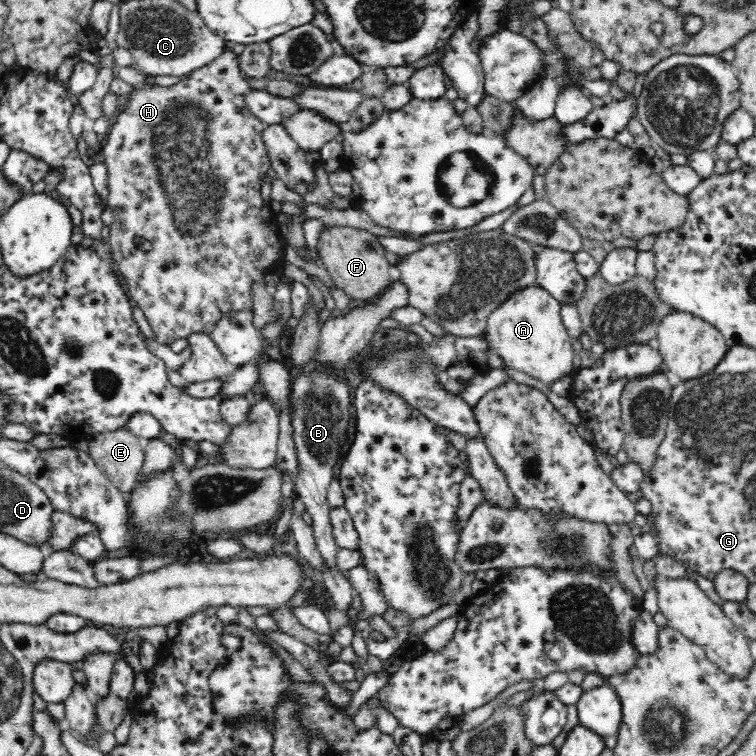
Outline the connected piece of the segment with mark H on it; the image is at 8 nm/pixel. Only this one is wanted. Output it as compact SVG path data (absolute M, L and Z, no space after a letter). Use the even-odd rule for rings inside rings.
M225 49L222 54L202 66L193 70L187 77L182 77L180 82L169 87L148 85L146 75L136 66L129 65L118 67L118 76L132 85L132 92L124 105L124 109L118 114L116 124L111 126L103 146L102 154L108 174L107 205L112 208L114 220L111 223L108 244L112 247L112 257L121 272L121 276L127 282L127 290L130 298L140 308L146 319L156 333L156 340L162 345L170 345L180 338L188 339L195 333L210 335L218 321L228 312L240 310L252 311L252 284L264 284L264 276L273 271L280 271L284 260L280 252L286 248L287 243L280 235L277 215L271 210L260 195L260 188L264 183L262 176L270 170L270 159L263 143L261 134L268 126L262 120L254 117L246 106L244 96L253 88L246 81L238 62L238 55L231 49Z

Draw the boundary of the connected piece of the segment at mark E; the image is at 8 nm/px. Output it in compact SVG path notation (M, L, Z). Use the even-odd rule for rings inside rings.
M120 428L114 432L106 432L92 436L87 441L89 455L98 468L111 480L111 483L124 494L137 487L139 474L145 460L145 440L136 436L128 428Z

